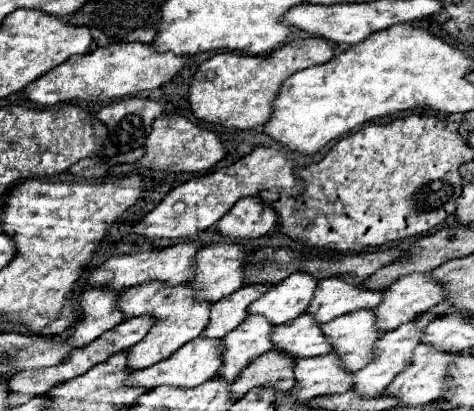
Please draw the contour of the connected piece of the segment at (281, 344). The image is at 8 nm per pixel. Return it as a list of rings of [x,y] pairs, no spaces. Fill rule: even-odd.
[[[302,314],[284,326],[274,326],[270,340],[276,350],[282,350],[292,358],[312,358],[332,352],[332,346],[326,342],[320,330],[320,324],[316,324],[308,314]]]

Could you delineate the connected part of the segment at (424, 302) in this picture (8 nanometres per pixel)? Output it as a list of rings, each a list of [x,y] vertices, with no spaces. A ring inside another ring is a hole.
[[[406,274],[386,288],[380,306],[374,308],[376,328],[384,332],[396,330],[442,300],[444,290],[442,286],[436,286],[430,274]]]

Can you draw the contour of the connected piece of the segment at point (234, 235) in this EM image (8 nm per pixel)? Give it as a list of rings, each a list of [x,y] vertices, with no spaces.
[[[242,198],[218,224],[216,232],[232,242],[254,240],[276,226],[276,212],[258,198]]]

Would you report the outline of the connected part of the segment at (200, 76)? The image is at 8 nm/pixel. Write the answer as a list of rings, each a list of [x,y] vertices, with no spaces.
[[[302,38],[280,46],[266,56],[246,56],[236,52],[214,54],[198,66],[188,90],[188,102],[192,114],[198,120],[220,124],[226,128],[248,130],[268,122],[272,114],[272,102],[282,82],[298,70],[314,64],[324,64],[334,56],[332,46],[322,38]]]

